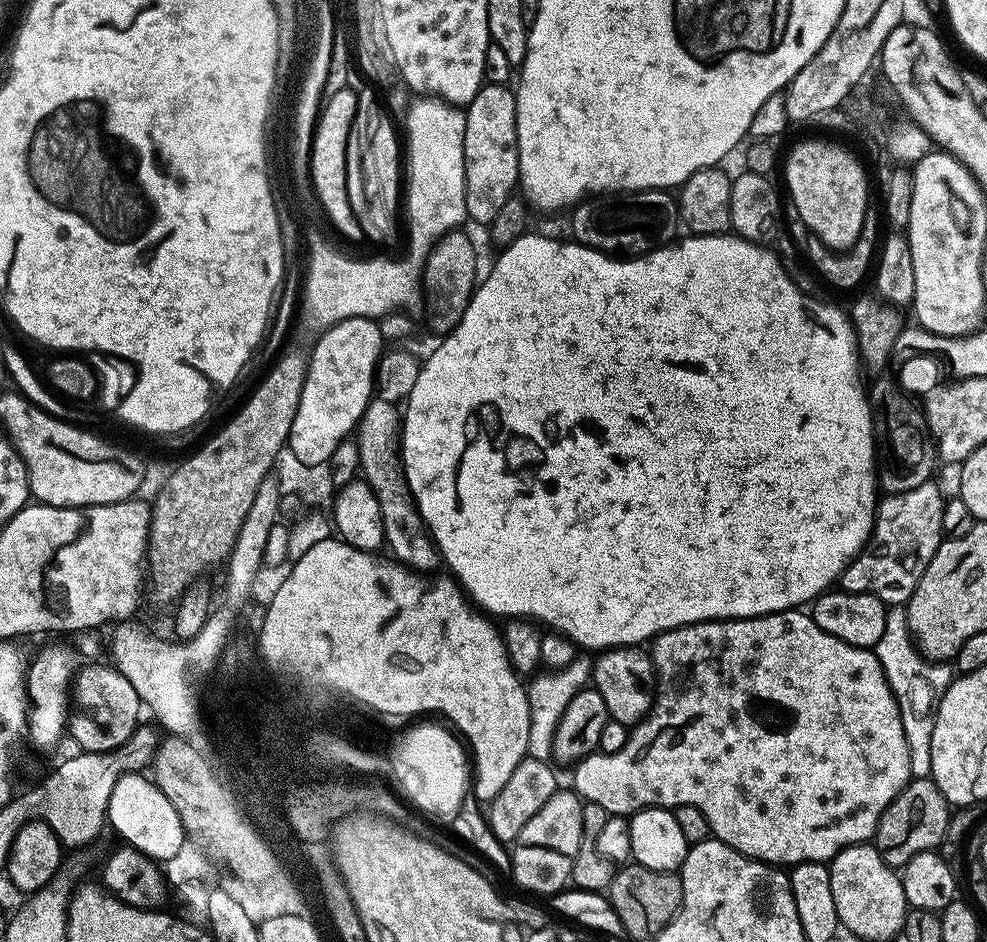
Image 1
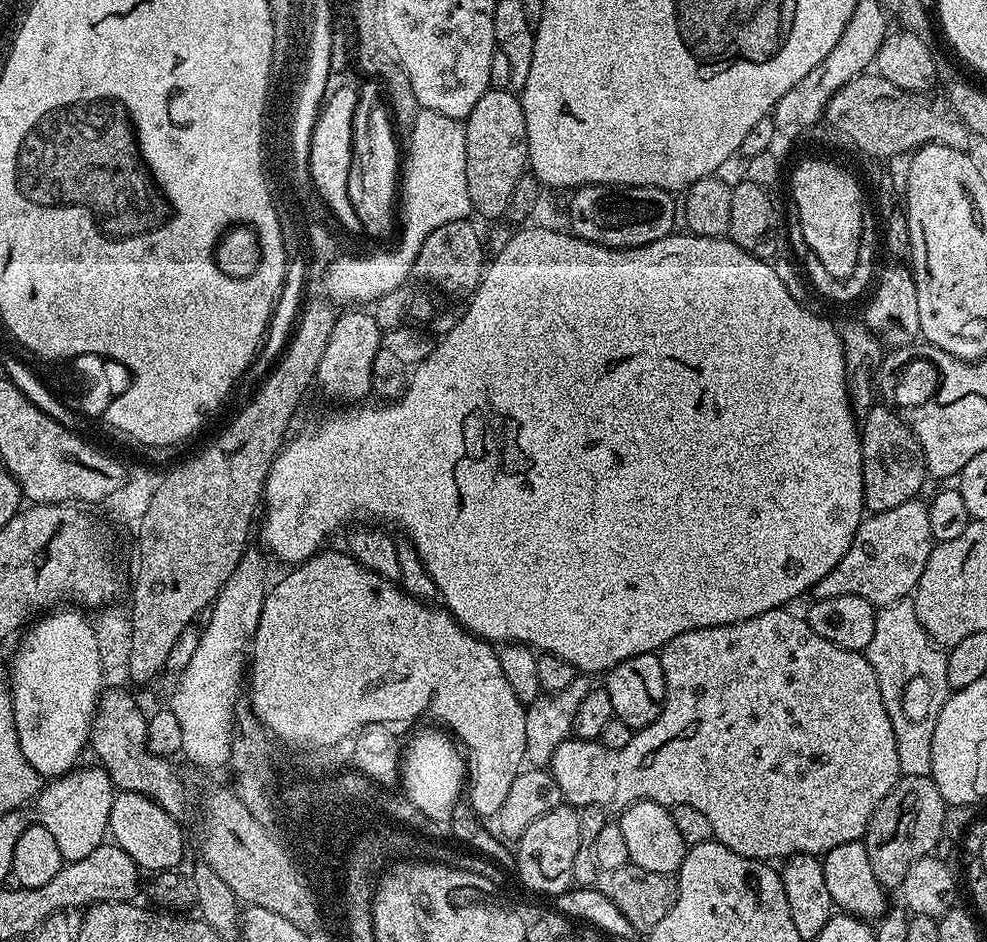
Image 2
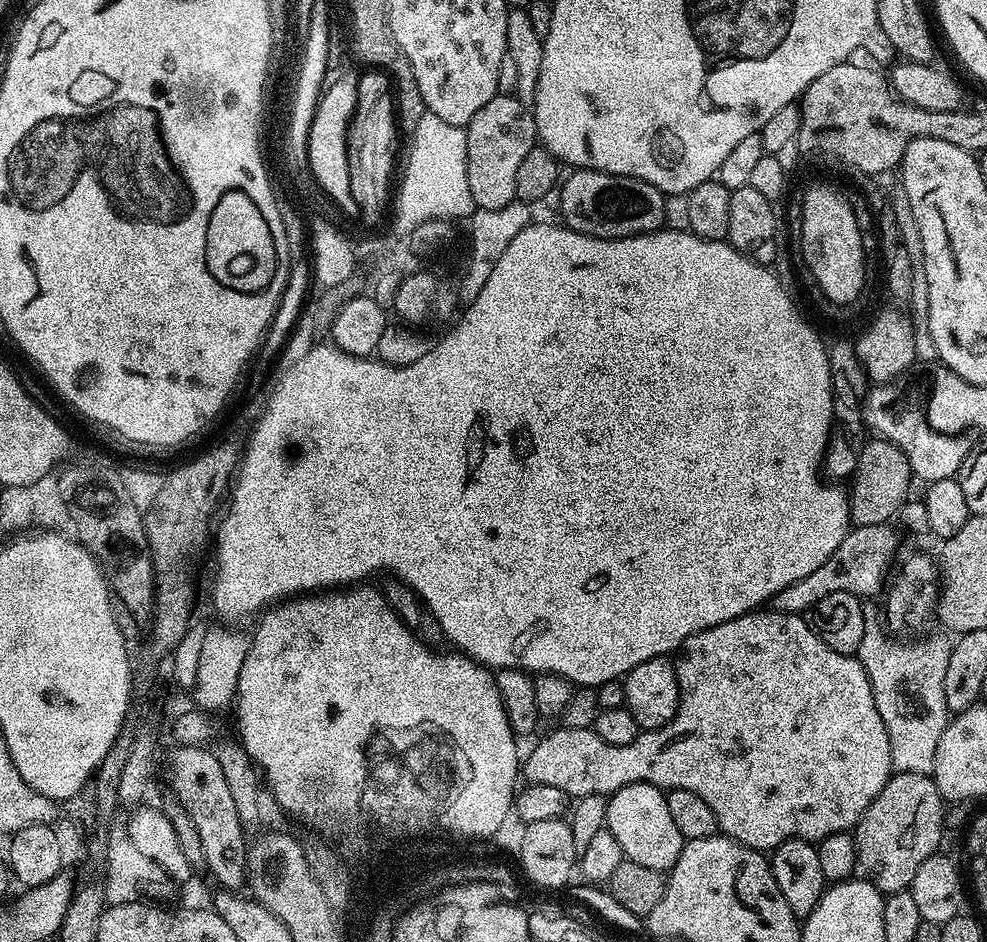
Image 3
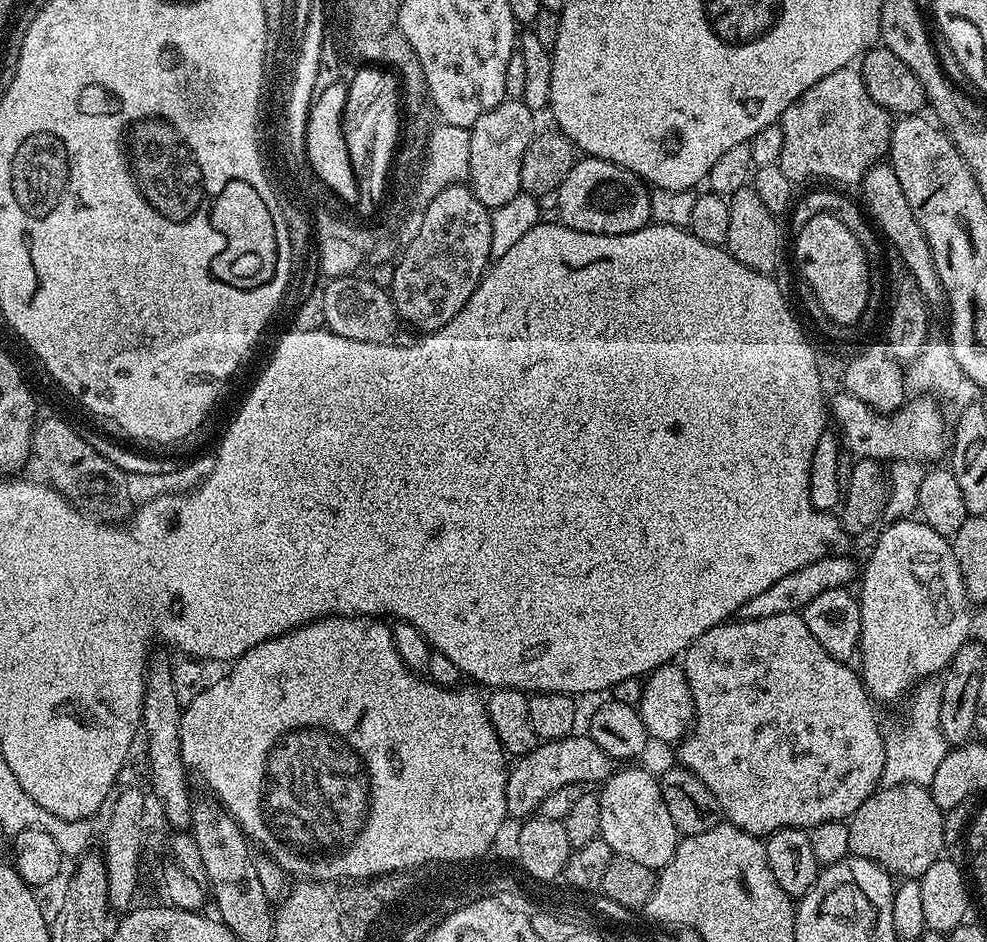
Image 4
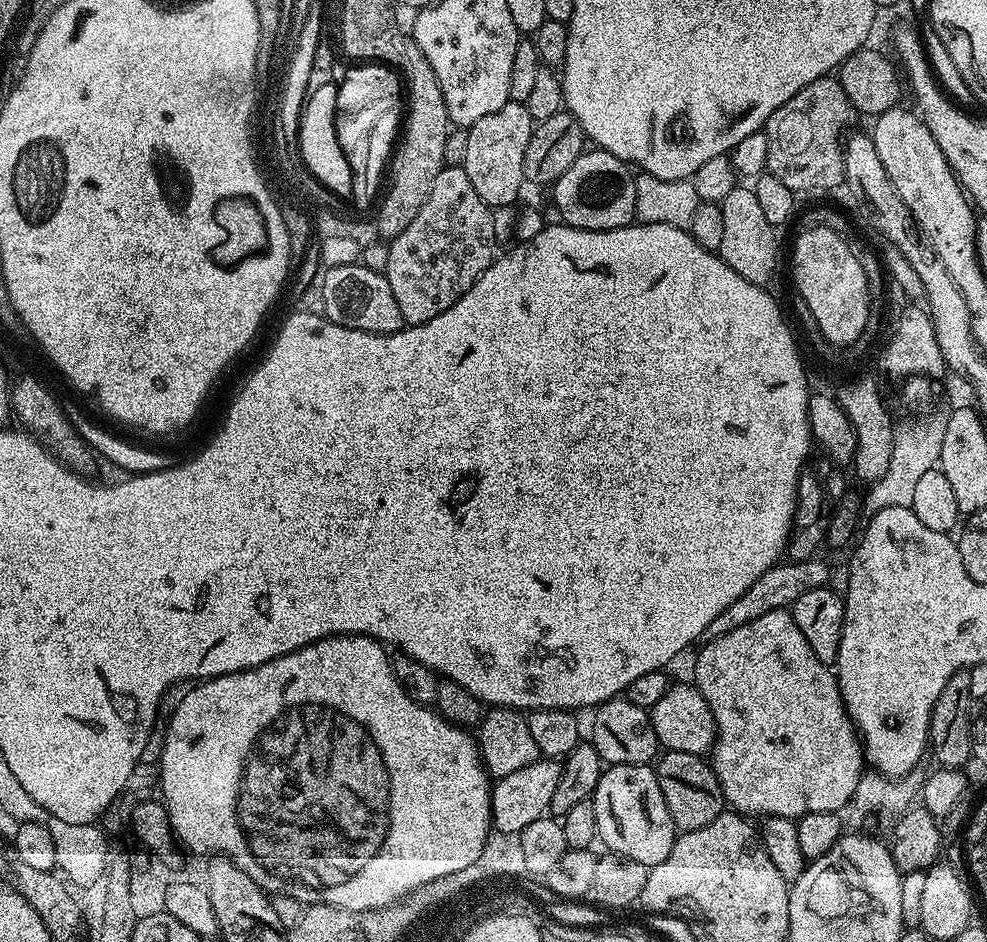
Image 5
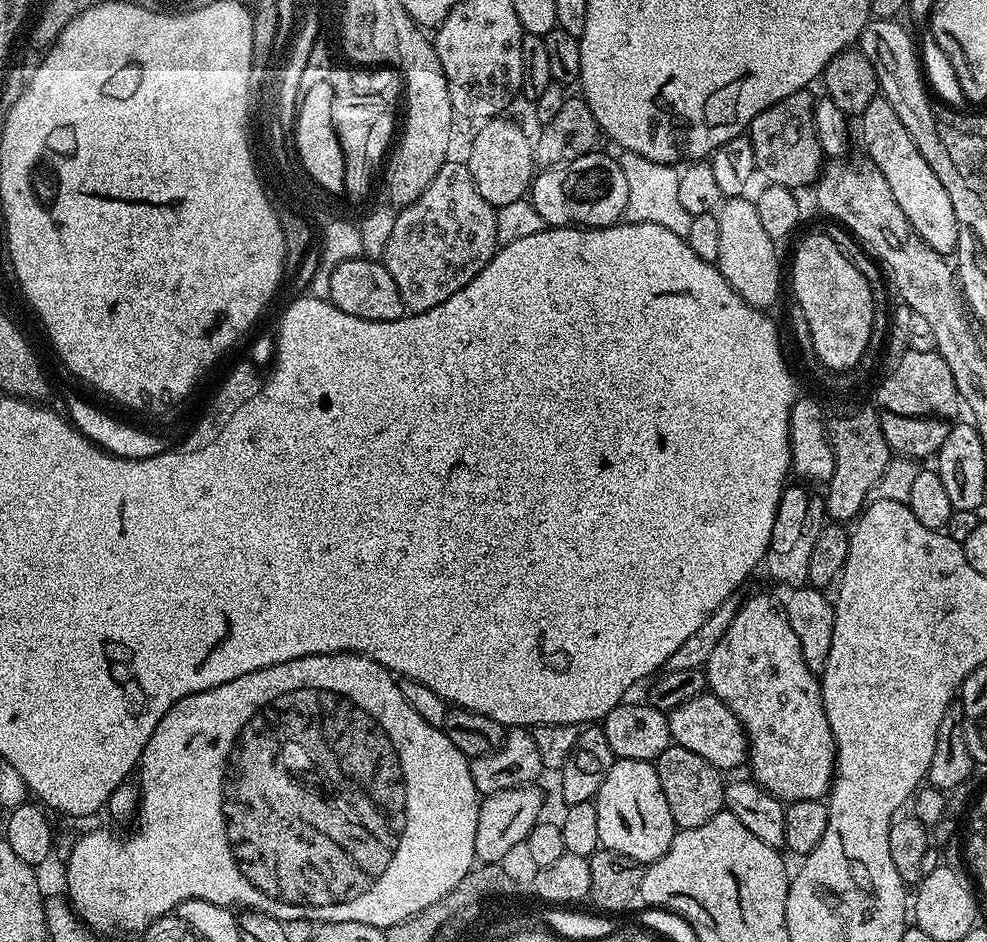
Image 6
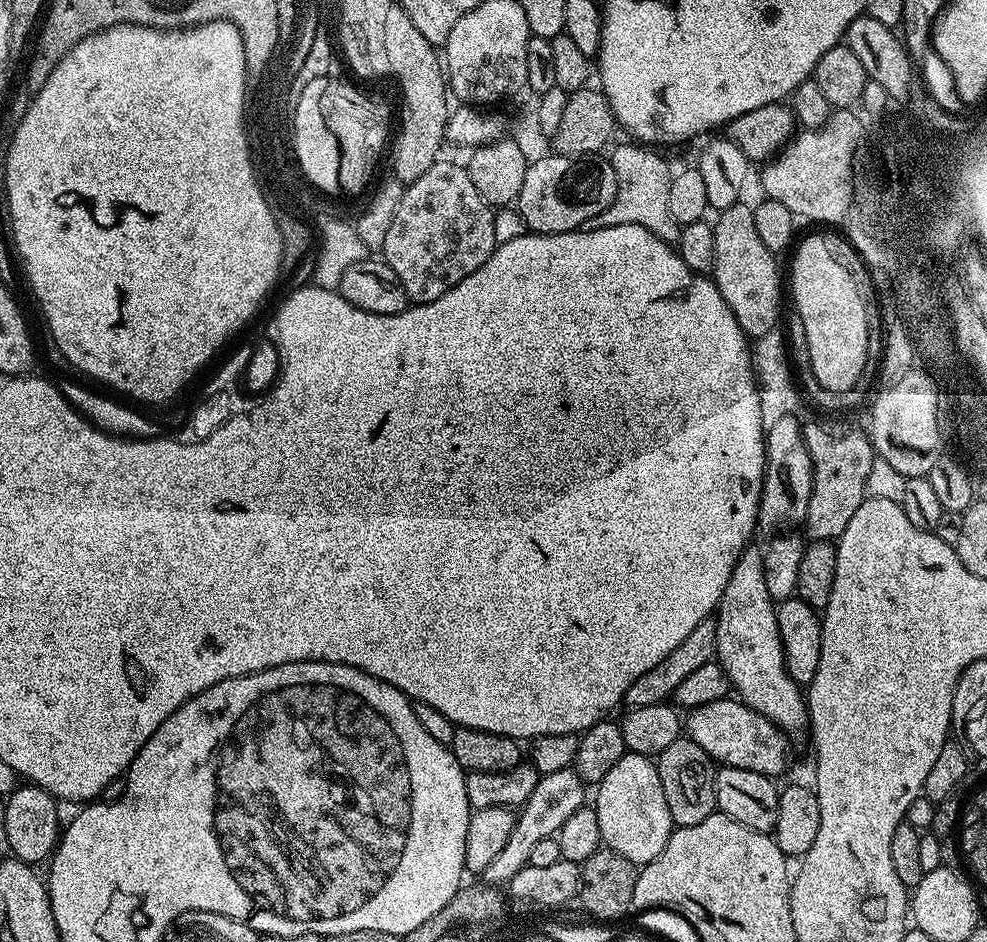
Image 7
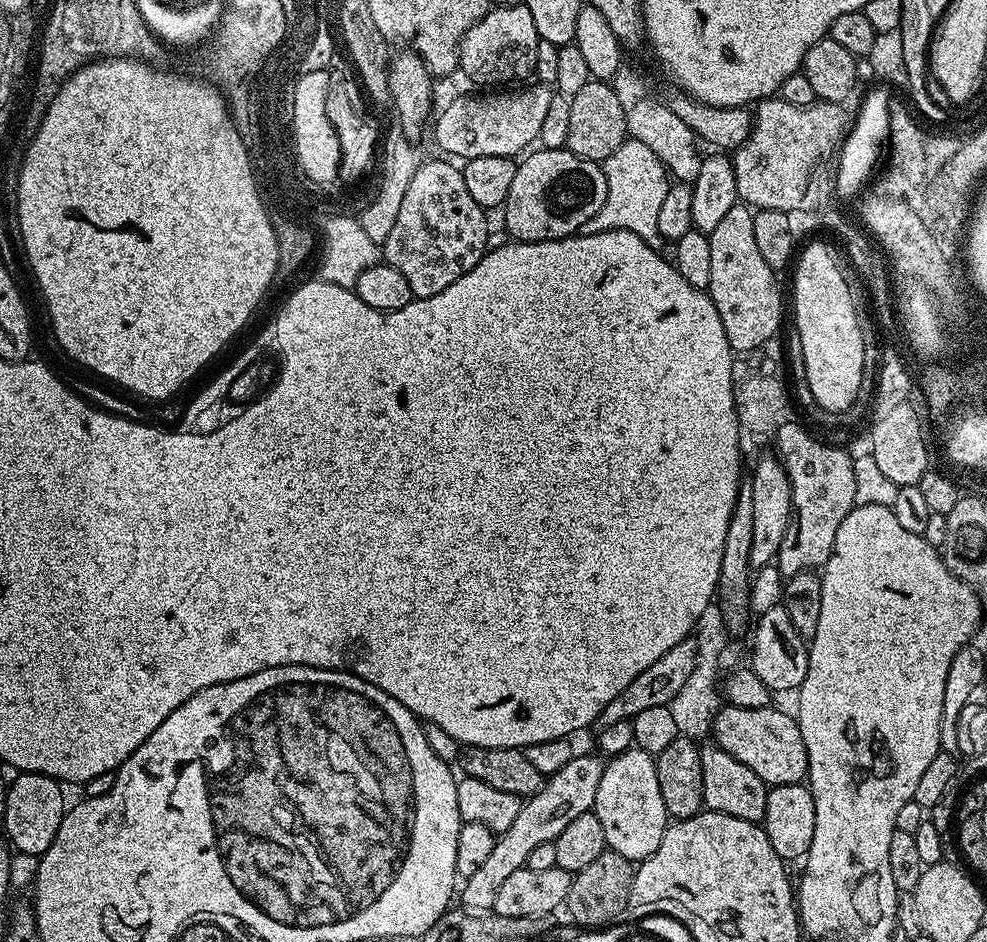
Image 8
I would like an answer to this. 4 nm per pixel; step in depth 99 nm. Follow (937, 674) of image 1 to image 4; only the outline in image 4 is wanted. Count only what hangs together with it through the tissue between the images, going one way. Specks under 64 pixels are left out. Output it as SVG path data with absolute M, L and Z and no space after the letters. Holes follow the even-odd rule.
M934 680L923 681L912 690L907 700L902 722L885 735L881 781L886 786L914 784L929 787L950 747L941 732L941 686Z

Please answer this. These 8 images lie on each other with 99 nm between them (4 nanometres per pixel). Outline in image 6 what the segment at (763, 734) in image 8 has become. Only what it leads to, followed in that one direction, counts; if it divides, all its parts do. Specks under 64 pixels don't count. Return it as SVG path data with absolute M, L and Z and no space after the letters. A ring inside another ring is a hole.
M711 694L694 696L669 711L667 718L672 742L698 754L698 758L706 758L706 762L715 768L736 768L743 760L745 763L749 759L748 736L736 715L718 697Z

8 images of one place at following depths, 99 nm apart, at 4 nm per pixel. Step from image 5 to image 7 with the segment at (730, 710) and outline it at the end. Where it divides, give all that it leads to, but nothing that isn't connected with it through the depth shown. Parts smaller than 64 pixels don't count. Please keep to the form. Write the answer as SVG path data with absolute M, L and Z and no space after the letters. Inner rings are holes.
M749 546L744 549L744 552L738 558L738 562L734 566L734 570L730 574L730 582L726 582L726 590L722 594L718 605L718 611L715 613L714 619L716 622L716 655L715 659L720 664L722 670L728 676L728 681L731 687L734 689L735 695L739 697L742 703L748 707L753 708L758 714L762 714L770 722L774 722L776 727L783 728L785 733L793 734L792 732L805 731L808 728L808 705L806 703L805 693L802 691L801 685L796 684L790 678L788 669L784 666L784 647L780 642L780 635L778 634L778 618L776 617L777 605L768 596L766 590L766 579L763 574L763 560L764 552L759 548L756 549L755 546Z

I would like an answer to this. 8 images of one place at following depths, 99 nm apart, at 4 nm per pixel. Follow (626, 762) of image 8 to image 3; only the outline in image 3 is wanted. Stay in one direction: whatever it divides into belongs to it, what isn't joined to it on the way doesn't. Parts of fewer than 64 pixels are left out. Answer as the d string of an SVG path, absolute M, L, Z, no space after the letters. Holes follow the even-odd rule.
M631 784L612 793L611 796L607 797L607 801L606 826L610 830L610 834L614 834L618 846L622 846L625 857L638 862L638 866L650 866L650 870L667 873L674 866L678 854L686 843L678 826L674 826L674 818L670 818L667 795L661 789L654 787L653 784Z

